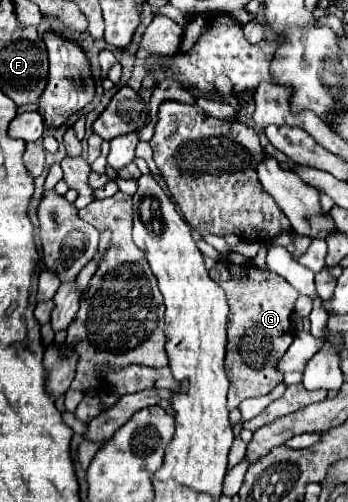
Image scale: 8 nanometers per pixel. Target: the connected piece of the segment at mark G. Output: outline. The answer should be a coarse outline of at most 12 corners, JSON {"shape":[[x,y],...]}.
{"shape":[[225,266],[227,408],[269,394],[299,292],[271,270]]}

